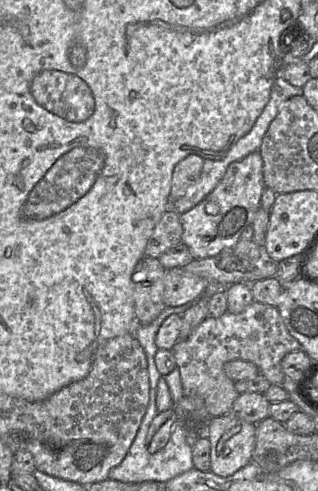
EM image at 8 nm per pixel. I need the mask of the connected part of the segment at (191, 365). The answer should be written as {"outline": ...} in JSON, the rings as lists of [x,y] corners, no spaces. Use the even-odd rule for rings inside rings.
{"outline":[[[253,301],[240,313],[225,312],[216,318],[208,316],[186,340],[178,341],[172,348],[172,352],[176,367],[180,371],[183,394],[202,398],[210,415],[219,417],[231,413],[232,406],[239,396],[235,382],[224,372],[223,367],[226,362],[250,361],[258,367],[259,373],[263,374],[271,384],[281,385],[285,379],[281,361],[286,354],[299,349],[302,349],[301,344],[289,333],[277,306]]]}

